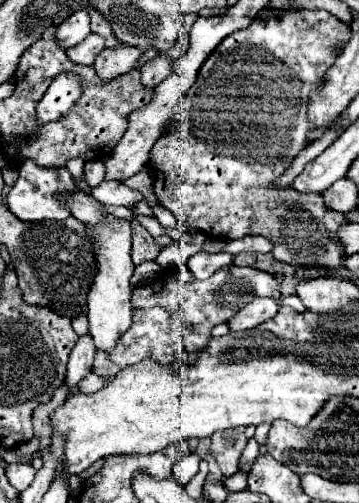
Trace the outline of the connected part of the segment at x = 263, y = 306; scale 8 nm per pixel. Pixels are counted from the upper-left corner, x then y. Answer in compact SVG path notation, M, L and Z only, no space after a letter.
M258 298L252 300L250 304L246 304L230 322L230 330L232 332L242 332L242 330L250 330L256 328L258 324L272 320L278 312L278 302L272 298Z

